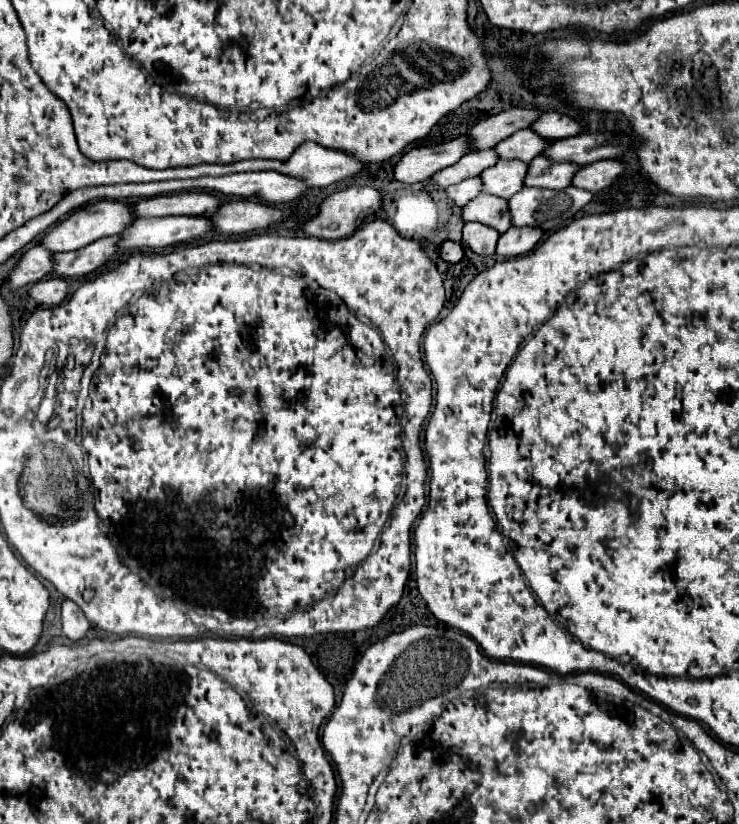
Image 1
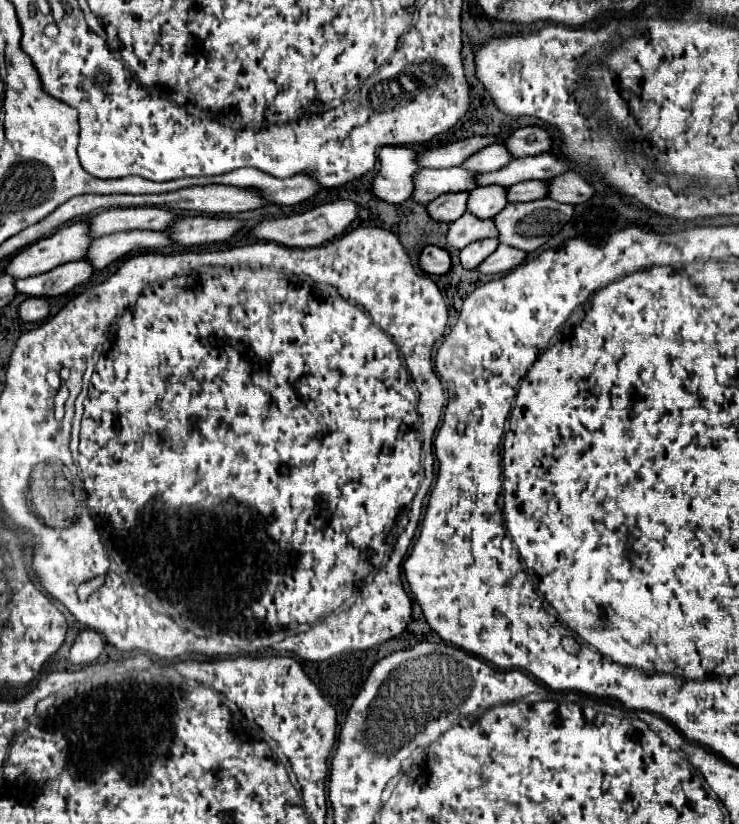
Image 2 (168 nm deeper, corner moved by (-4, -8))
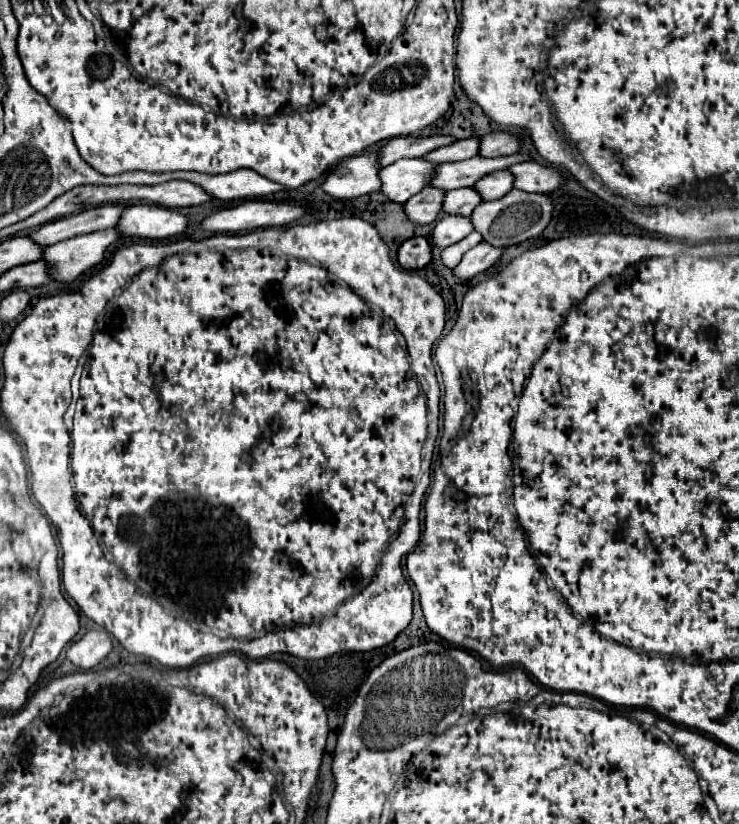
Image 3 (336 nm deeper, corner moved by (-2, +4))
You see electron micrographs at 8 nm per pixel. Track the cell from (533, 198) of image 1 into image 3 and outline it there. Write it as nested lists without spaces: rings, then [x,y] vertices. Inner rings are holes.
[[[513,188],[509,194],[505,194],[499,200],[489,200],[479,204],[473,210],[471,220],[475,230],[483,234],[485,242],[493,246],[513,246],[539,236],[545,230],[545,226],[551,222],[551,214],[553,214],[553,202],[549,194],[529,194]]]

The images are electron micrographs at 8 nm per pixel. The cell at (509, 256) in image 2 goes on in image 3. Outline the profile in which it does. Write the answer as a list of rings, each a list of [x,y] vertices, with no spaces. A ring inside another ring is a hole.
[[[481,242],[463,256],[463,260],[453,270],[453,274],[459,276],[461,280],[471,280],[479,272],[485,272],[487,268],[491,268],[501,258],[503,252],[505,252],[505,248],[493,248],[491,244]]]

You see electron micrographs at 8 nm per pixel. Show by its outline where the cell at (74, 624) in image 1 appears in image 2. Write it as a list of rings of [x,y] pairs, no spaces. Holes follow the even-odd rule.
[[[85,630],[77,636],[75,644],[71,646],[69,652],[69,662],[71,664],[91,664],[103,654],[103,640],[97,632]]]

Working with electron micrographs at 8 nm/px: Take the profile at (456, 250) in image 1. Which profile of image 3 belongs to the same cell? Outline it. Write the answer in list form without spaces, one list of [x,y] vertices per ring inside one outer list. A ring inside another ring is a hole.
[[[415,236],[407,242],[403,242],[403,246],[399,248],[397,260],[401,264],[401,268],[405,270],[419,270],[425,268],[431,262],[431,244],[425,236]]]

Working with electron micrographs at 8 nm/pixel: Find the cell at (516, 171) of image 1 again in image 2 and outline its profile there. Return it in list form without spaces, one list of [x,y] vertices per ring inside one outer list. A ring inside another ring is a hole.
[[[473,188],[467,200],[467,212],[471,212],[479,220],[493,218],[507,206],[505,188]]]

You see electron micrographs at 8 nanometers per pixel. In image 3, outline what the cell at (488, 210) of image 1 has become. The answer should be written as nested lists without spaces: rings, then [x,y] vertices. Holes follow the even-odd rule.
[[[443,214],[433,228],[433,242],[439,248],[447,248],[473,232],[473,222],[467,216]]]

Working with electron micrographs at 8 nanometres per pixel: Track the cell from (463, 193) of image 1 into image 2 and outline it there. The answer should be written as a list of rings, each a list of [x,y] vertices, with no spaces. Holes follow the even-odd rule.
[[[457,192],[457,194],[443,194],[435,200],[431,200],[425,210],[431,220],[435,222],[445,222],[451,224],[459,216],[465,214],[465,202],[467,202],[467,192]]]

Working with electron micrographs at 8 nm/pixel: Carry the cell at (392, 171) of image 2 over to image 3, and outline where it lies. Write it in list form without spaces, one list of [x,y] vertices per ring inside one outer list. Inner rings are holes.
[[[379,152],[347,158],[333,168],[323,190],[335,198],[357,198],[381,190]]]

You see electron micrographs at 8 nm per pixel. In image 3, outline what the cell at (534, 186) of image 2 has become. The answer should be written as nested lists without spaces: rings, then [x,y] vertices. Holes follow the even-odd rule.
[[[509,170],[491,172],[489,176],[481,178],[473,188],[483,196],[483,200],[497,200],[513,188],[513,174]]]

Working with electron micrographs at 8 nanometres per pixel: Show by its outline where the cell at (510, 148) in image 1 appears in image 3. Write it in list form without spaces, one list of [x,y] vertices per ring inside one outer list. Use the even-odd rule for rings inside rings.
[[[465,138],[465,140],[457,140],[451,146],[443,146],[437,148],[435,152],[429,152],[427,156],[423,156],[425,160],[431,160],[435,164],[443,164],[443,162],[457,162],[463,158],[473,158],[479,152],[479,144],[481,138]]]

